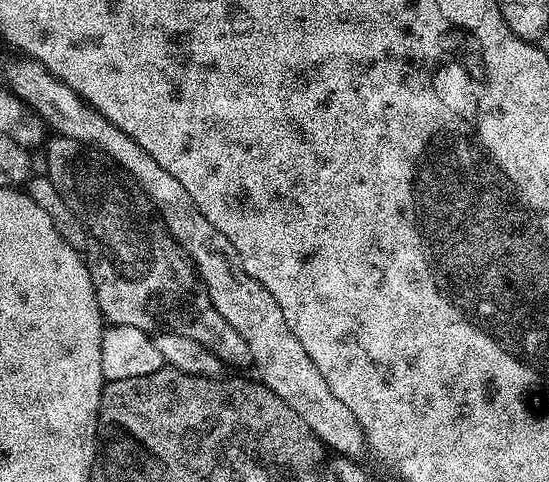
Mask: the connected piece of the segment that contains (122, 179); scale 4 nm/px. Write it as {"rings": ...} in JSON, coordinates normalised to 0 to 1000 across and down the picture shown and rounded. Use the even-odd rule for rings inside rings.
{"rings":[[[102,280],[86,290],[86,313],[87,371],[98,376],[98,392],[113,400],[113,417],[128,425],[135,450],[142,450],[160,485],[157,544],[191,664],[204,674],[244,674],[244,683],[259,683],[271,691],[332,691],[332,699],[348,699],[361,707],[361,716],[375,716],[383,732],[397,739],[403,755],[415,759],[417,753],[423,761],[450,763],[459,743],[448,707],[441,707],[419,666],[412,666],[412,658],[404,658],[404,649],[390,641],[379,606],[372,602],[372,589],[364,585],[342,531],[330,521],[313,485],[299,473],[299,461],[260,396],[197,324],[164,301],[144,297],[118,280]]]}

